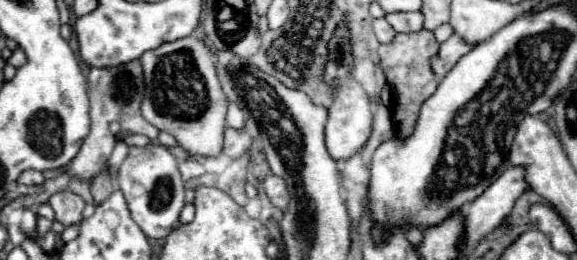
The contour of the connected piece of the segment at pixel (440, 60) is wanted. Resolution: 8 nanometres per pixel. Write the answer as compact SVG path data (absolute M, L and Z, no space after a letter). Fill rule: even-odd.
M455 34L451 36L451 40L443 42L443 44L439 46L439 52L429 60L435 78L441 80L441 78L457 64L457 60L459 60L463 54L467 54L471 48L473 48L471 44L463 44Z

